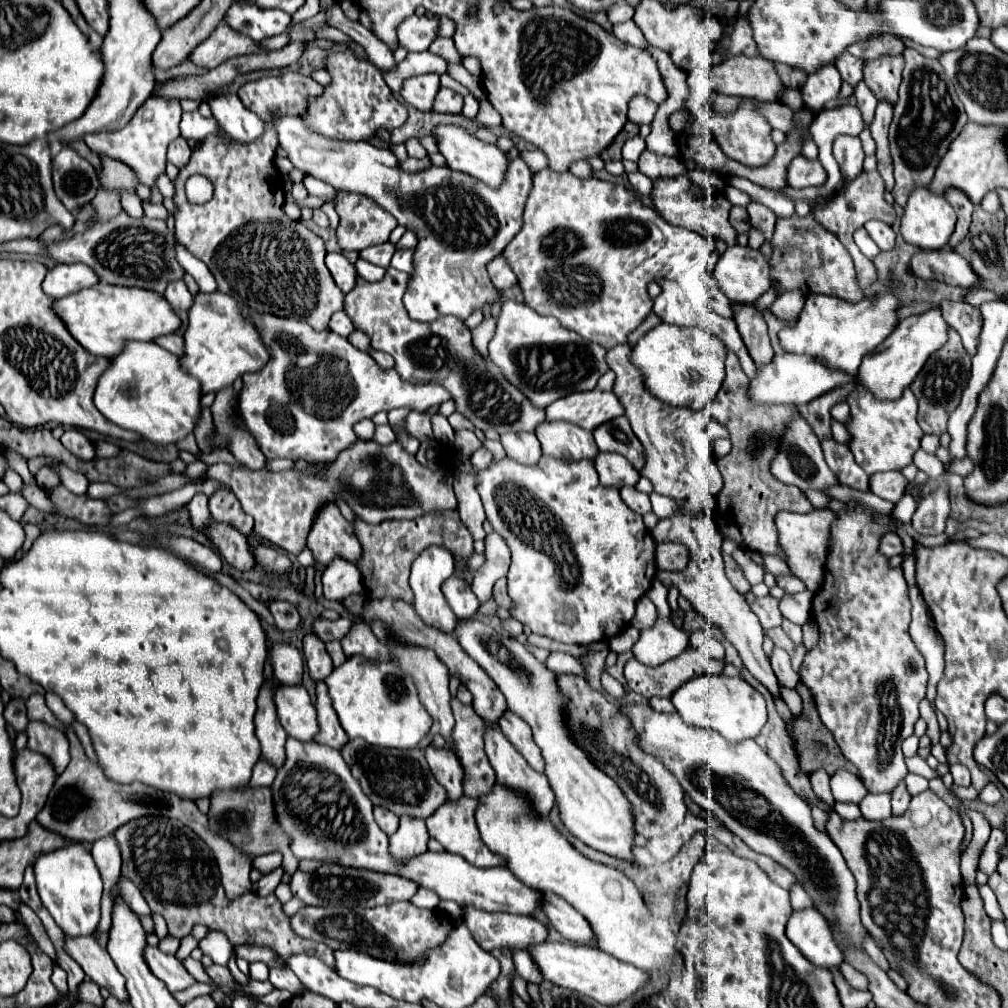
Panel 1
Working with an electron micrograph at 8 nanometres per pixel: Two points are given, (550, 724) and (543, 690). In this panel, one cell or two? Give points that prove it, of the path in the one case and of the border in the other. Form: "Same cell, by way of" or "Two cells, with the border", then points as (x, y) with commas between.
Same cell, by way of (549, 707)

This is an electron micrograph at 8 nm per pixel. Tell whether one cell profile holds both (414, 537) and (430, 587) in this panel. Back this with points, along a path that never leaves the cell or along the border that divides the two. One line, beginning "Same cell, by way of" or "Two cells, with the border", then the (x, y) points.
Two cells, with the border (412, 603), (413, 595), (409, 584), (410, 571), (415, 558), (425, 548), (442, 546), (444, 549), (447, 549), (454, 560), (456, 573)

